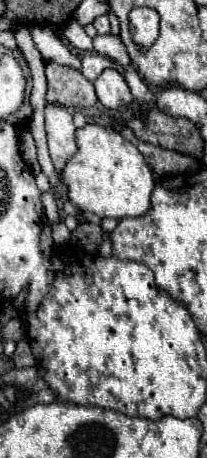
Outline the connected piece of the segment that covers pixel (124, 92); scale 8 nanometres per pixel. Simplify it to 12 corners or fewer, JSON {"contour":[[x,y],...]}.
{"contour":[[114,69],[94,81],[106,109],[122,109],[132,101],[124,77]]}

